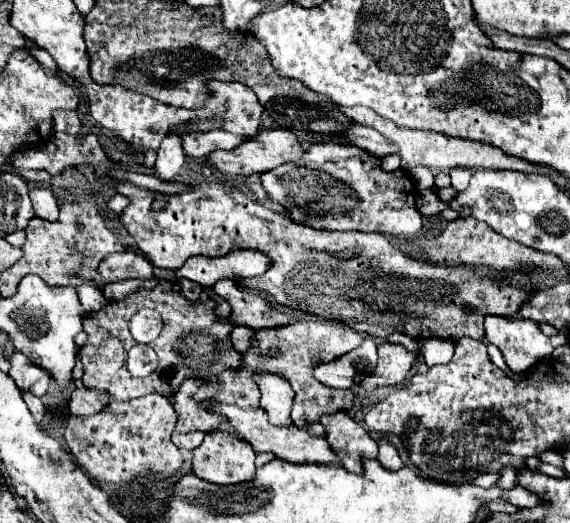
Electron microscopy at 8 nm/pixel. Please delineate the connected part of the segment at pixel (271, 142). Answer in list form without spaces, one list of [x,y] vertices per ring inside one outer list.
[[[262,129],[258,139],[248,139],[244,143],[240,143],[238,147],[234,149],[220,149],[220,151],[212,151],[206,155],[206,161],[212,163],[220,173],[224,175],[254,175],[254,173],[262,173],[262,171],[270,171],[282,163],[288,163],[288,161],[294,161],[294,159],[300,159],[302,157],[302,149],[300,149],[300,143],[294,135],[294,131],[290,129]]]

